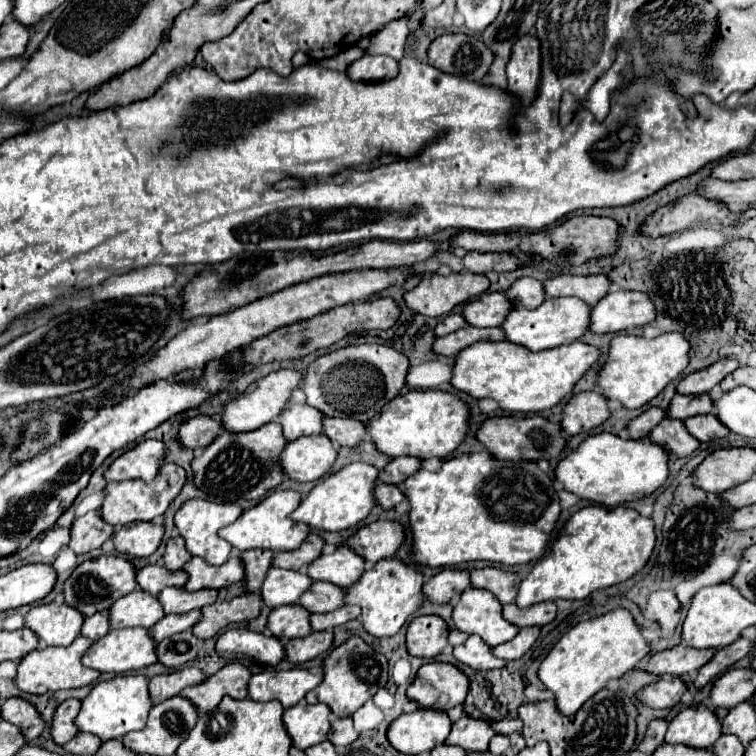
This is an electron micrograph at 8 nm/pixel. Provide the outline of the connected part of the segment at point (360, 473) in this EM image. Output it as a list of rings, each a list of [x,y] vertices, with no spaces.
[[[353,462],[343,466],[339,472],[333,472],[325,480],[317,482],[307,496],[303,496],[299,508],[291,512],[291,520],[303,522],[309,528],[315,530],[329,530],[329,532],[339,532],[357,526],[375,506],[373,498],[373,486],[377,480],[377,468],[363,464],[363,462]]]

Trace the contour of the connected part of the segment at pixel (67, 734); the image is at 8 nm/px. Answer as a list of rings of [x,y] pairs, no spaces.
[[[71,698],[71,700],[61,702],[55,708],[53,722],[51,722],[51,736],[53,736],[55,744],[65,744],[65,742],[69,742],[77,734],[77,728],[73,724],[73,718],[77,716],[79,706],[81,706],[81,702]]]

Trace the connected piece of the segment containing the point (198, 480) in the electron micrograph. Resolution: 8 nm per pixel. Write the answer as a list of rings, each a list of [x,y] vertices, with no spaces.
[[[269,422],[257,430],[241,434],[223,432],[201,452],[199,458],[191,462],[193,484],[195,488],[223,502],[263,498],[285,480],[285,474],[277,466],[277,456],[285,444],[287,440],[283,438],[281,426],[277,422]]]

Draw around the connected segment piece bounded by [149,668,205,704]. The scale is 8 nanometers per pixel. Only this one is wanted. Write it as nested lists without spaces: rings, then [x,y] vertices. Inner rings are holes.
[[[181,668],[171,674],[161,674],[149,678],[149,692],[151,692],[151,702],[159,704],[167,698],[173,698],[187,686],[195,686],[203,682],[203,672],[197,668]]]

